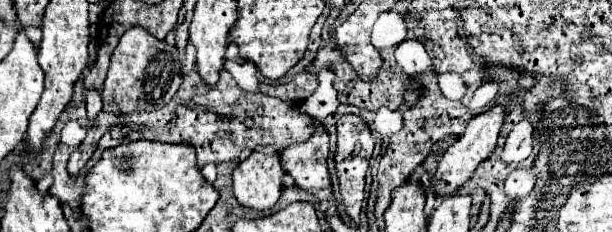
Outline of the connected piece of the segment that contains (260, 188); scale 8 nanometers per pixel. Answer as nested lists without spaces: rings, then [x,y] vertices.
[[[252,151],[232,173],[234,195],[240,205],[248,209],[270,209],[282,193],[280,155]]]

